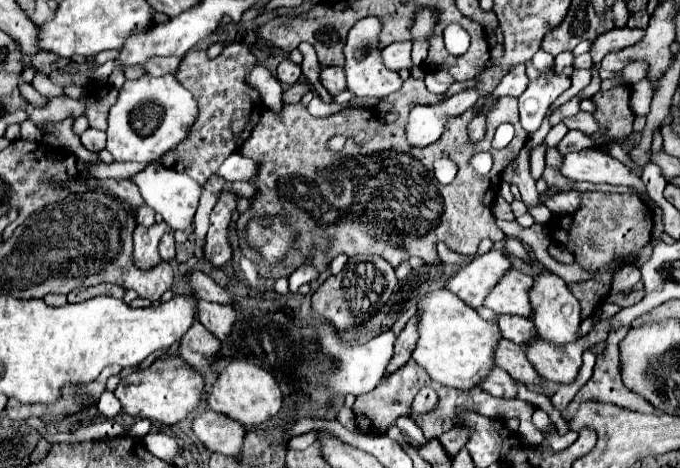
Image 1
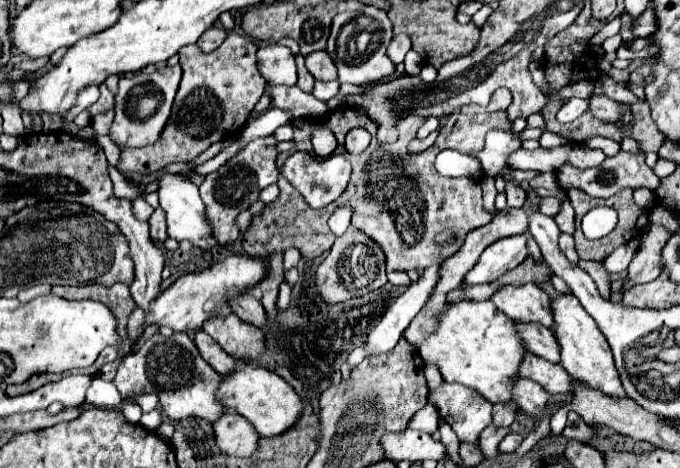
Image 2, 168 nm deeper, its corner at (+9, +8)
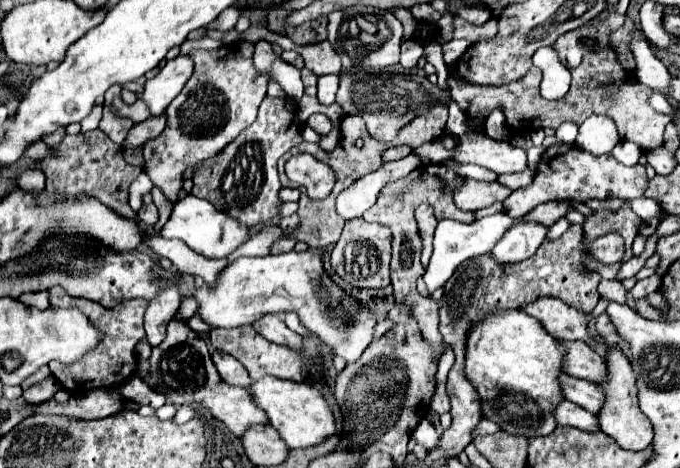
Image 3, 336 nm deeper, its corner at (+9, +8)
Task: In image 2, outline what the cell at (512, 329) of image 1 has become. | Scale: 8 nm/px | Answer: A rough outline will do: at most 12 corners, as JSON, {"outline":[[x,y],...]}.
{"outline":[[517,323],[517,331],[533,355],[561,361],[551,329]]}

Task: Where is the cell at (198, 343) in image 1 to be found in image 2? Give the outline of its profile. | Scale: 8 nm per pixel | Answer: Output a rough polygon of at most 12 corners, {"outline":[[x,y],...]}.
{"outline":[[205,331],[195,333],[203,359],[221,375],[235,369],[227,355]]}

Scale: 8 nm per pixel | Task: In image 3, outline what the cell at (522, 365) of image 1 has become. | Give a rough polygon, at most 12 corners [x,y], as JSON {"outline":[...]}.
{"outline":[[559,377],[565,399],[597,413],[601,393],[585,379]]}

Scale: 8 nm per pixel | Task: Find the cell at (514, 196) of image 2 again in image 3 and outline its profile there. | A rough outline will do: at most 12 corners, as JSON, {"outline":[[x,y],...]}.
{"outline":[[573,143],[541,155],[531,185],[505,201],[513,219],[545,201],[637,199],[643,165]]}

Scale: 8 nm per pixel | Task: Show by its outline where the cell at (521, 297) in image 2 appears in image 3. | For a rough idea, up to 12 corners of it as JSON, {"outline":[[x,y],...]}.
{"outline":[[561,299],[521,305],[557,339],[587,341],[591,315]]}

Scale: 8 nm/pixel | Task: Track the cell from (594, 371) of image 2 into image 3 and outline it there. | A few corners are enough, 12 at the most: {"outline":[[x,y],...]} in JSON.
{"outline":[[605,343],[601,431],[641,451],[653,425],[639,411],[633,369]]}

